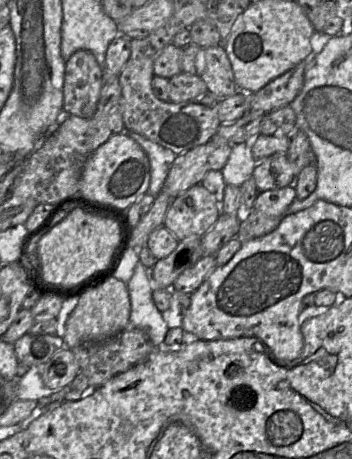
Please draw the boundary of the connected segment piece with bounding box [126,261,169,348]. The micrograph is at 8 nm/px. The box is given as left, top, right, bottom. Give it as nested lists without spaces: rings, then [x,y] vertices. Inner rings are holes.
[[[140,261],[126,285],[131,303],[130,327],[144,331],[157,348],[164,342],[169,327],[154,304],[146,268]]]

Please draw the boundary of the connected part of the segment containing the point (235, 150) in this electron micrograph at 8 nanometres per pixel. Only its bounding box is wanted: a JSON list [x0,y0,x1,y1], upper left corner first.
[221,136,257,187]

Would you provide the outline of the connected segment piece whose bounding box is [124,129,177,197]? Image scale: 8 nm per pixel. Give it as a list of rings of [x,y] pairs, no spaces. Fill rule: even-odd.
[[[124,129],[125,133],[134,139],[146,153],[150,163],[150,185],[147,193],[156,197],[163,188],[169,169],[177,155],[131,130]]]

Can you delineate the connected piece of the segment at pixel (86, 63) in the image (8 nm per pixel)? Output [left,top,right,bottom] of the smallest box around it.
[63,50,103,116]

